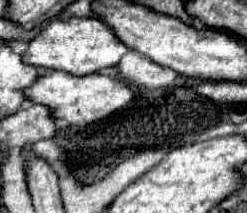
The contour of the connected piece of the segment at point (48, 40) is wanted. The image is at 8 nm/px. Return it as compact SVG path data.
M54 18L28 44L22 58L26 64L38 66L38 68L54 68L54 70L70 72L74 76L86 76L98 70L74 70L74 68L100 68L100 70L110 68L110 66L116 66L118 60L130 50L132 48L126 46L122 40L118 40L114 30L98 18L66 18L66 20Z

